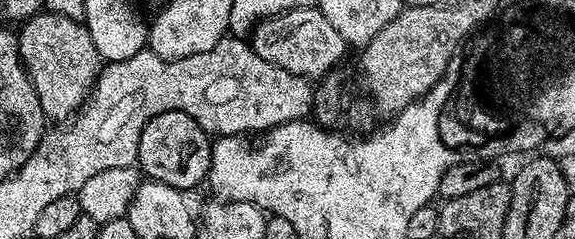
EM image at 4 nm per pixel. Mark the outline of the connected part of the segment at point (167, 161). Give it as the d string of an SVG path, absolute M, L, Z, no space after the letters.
M168 111L151 117L151 121L143 125L143 133L139 137L137 163L152 182L162 183L175 191L189 193L192 187L197 187L200 183L202 186L206 182L212 152L211 136L191 116L182 111Z

